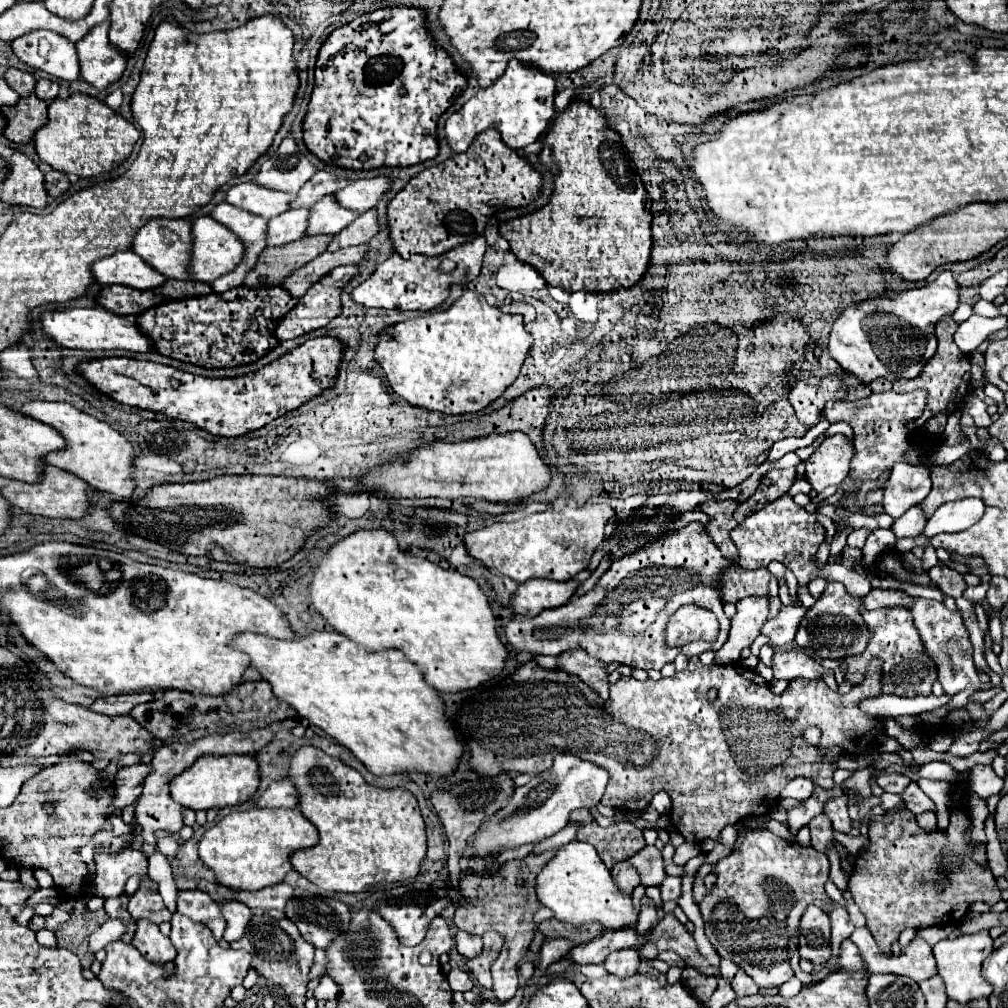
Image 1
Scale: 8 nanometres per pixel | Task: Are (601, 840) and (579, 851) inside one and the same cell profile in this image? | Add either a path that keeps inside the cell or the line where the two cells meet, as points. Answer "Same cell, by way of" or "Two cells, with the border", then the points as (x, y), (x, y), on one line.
Two cells, with the border (576, 839), (580, 842), (591, 844), (596, 849), (600, 860), (606, 865), (606, 868), (611, 869)

